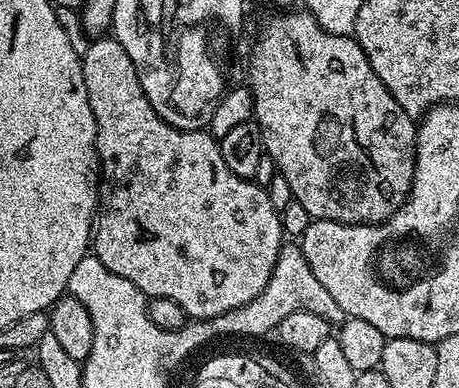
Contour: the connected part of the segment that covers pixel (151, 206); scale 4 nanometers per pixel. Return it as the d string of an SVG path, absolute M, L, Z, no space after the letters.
M96 38L88 45L82 55L82 78L86 82L86 98L90 102L90 110L94 110L96 123L96 153L100 155L100 171L102 179L98 193L98 207L92 225L91 251L118 278L126 278L126 282L134 282L145 297L161 296L170 298L184 312L185 317L196 322L210 322L215 316L224 316L236 308L246 308L262 294L264 284L261 277L272 272L278 262L280 245L285 239L284 229L280 227L280 212L270 206L267 188L259 188L255 180L238 178L226 161L222 158L220 141L208 130L182 130L167 124L150 106L146 94L142 94L142 82L138 82L138 70L134 70L134 62L130 62L130 54L122 50L115 38Z

